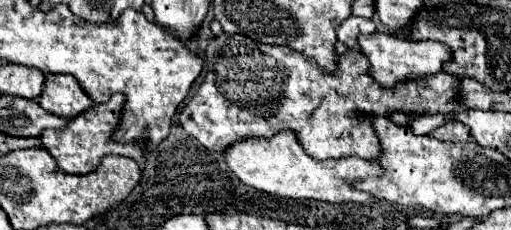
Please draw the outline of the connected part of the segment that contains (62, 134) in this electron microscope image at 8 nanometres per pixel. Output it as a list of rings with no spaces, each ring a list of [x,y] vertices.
[[[115,93],[107,103],[93,105],[93,109],[87,109],[85,113],[79,113],[77,117],[69,119],[65,129],[43,131],[41,137],[39,137],[43,141],[43,149],[51,153],[51,157],[55,159],[59,169],[63,169],[65,173],[91,173],[99,167],[101,157],[109,155],[109,153],[131,157],[139,165],[143,165],[145,155],[143,155],[143,149],[139,145],[117,145],[117,143],[111,141],[111,135],[119,125],[121,107],[123,107],[123,95]]]

